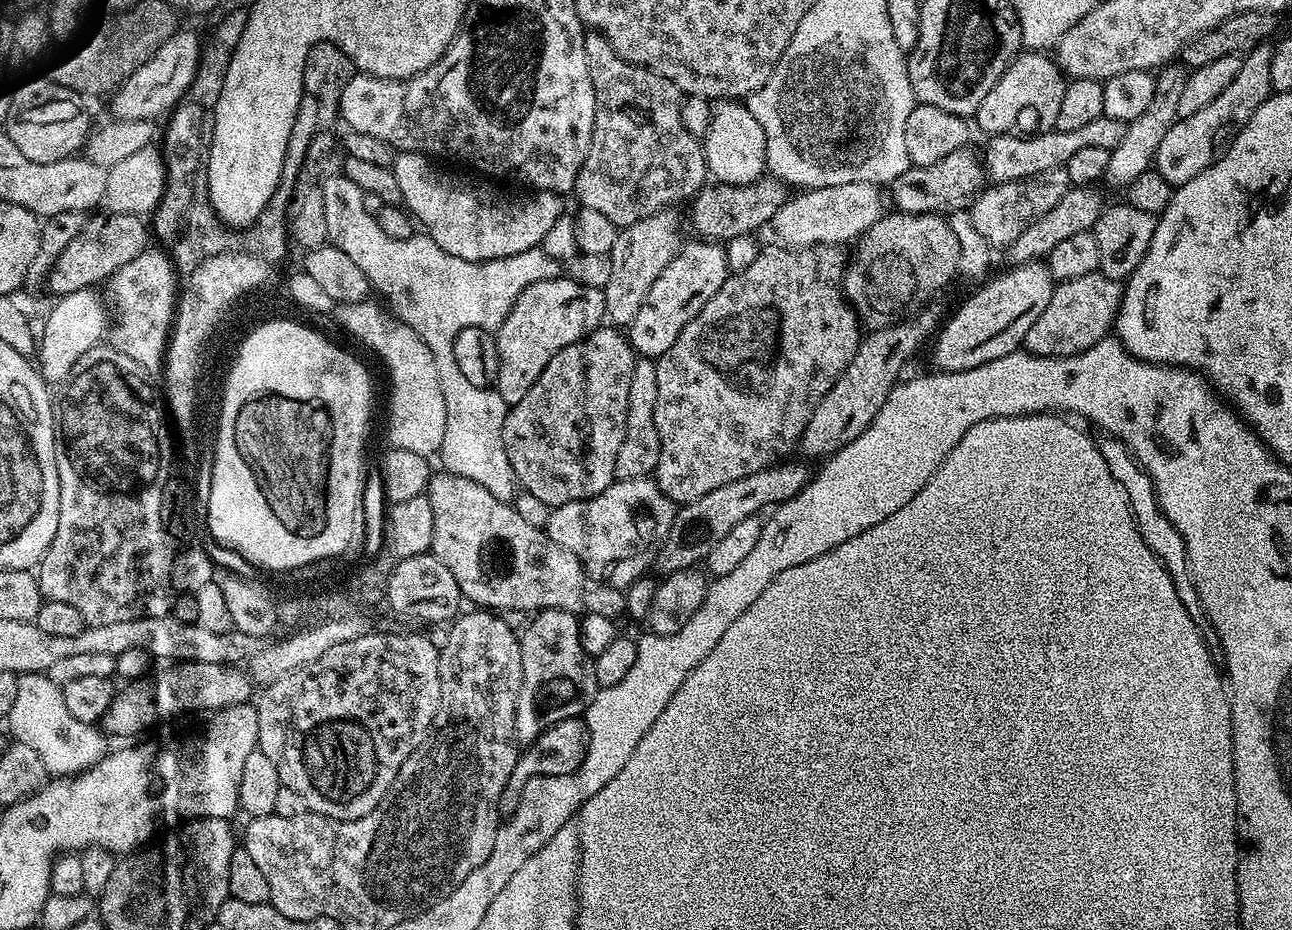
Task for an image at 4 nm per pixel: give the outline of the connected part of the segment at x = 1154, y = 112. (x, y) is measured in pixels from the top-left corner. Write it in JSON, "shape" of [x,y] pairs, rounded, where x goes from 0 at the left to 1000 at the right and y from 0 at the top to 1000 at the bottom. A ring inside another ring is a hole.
{"shape":[[[902,71],[894,78],[895,96],[893,97],[893,110],[881,127],[872,130],[873,139],[872,148],[865,153],[859,163],[859,174],[854,184],[854,197],[858,198],[861,202],[872,203],[881,187],[884,187],[888,181],[892,180],[895,167],[896,166],[896,156],[899,154],[899,148],[906,135],[909,135],[912,128],[912,104],[915,102],[915,92],[918,81],[916,72]]]}

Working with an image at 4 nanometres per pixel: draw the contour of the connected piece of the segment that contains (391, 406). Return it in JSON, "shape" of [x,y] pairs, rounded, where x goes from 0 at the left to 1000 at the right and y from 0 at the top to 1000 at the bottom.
{"shape":[[[283,322],[264,327],[262,335],[264,351],[271,360],[276,361],[283,373],[289,374],[300,395],[300,409],[303,412],[303,427],[300,430],[300,477],[304,483],[337,491],[345,467],[345,432],[342,428],[342,411],[339,411],[336,381],[333,381],[333,372],[330,372],[317,351],[310,347],[293,326],[288,326],[287,322]]]}

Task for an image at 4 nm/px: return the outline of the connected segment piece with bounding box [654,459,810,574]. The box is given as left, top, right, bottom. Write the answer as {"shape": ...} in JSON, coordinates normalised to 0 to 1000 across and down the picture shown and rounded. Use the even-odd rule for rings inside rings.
{"shape":[[[612,495],[601,497],[597,503],[591,503],[577,514],[571,514],[571,518],[562,518],[562,523],[556,523],[556,527],[550,527],[550,531],[540,535],[540,540],[534,540],[524,545],[522,561],[515,574],[511,590],[508,594],[506,611],[509,613],[507,614],[516,617],[529,611],[539,610],[543,604],[547,603],[550,591],[553,591],[556,582],[567,566],[571,566],[574,557],[580,557],[591,552],[591,546],[597,547],[617,533],[625,522],[627,506],[625,508],[624,500]]]}

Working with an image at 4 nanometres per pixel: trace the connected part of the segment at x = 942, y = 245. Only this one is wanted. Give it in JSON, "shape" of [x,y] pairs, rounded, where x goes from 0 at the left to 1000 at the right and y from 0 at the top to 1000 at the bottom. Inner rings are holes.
{"shape":[[[690,226],[690,229],[688,227],[668,249],[662,259],[661,266],[663,272],[660,275],[659,272],[656,281],[652,309],[663,340],[673,340],[678,353],[695,348],[713,334],[721,324],[718,322],[726,317],[736,303],[737,296],[739,298],[741,292],[741,256],[738,256],[738,247],[734,242],[733,235],[724,228],[704,230],[696,226]]]}

